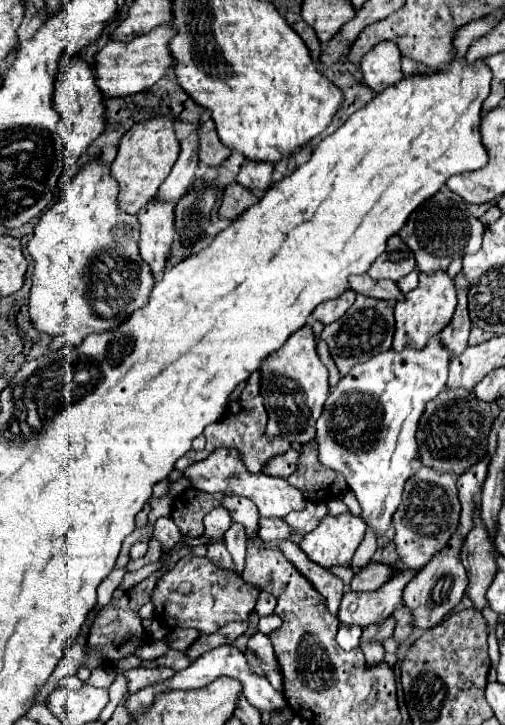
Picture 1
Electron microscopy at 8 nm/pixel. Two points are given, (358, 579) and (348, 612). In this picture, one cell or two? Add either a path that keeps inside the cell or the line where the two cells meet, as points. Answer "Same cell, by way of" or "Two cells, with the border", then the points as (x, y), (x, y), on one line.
Two cells, with the border (348, 589), (357, 592), (374, 592), (387, 584), (396, 573), (400, 572), (401, 568)

